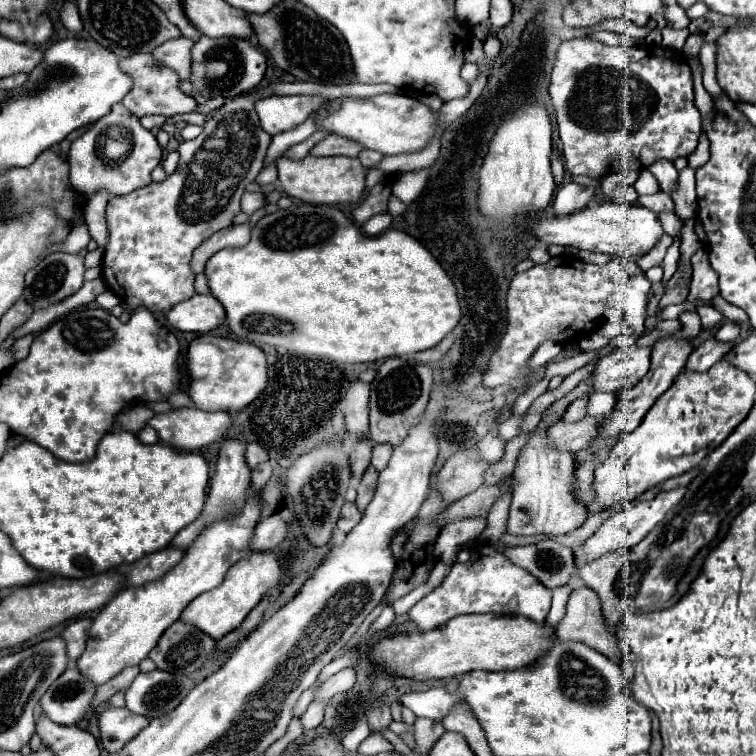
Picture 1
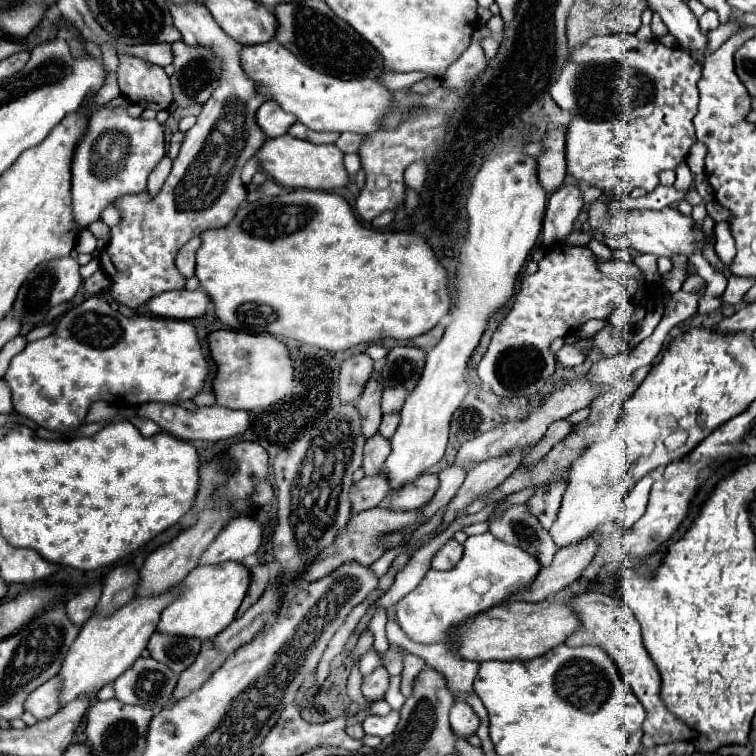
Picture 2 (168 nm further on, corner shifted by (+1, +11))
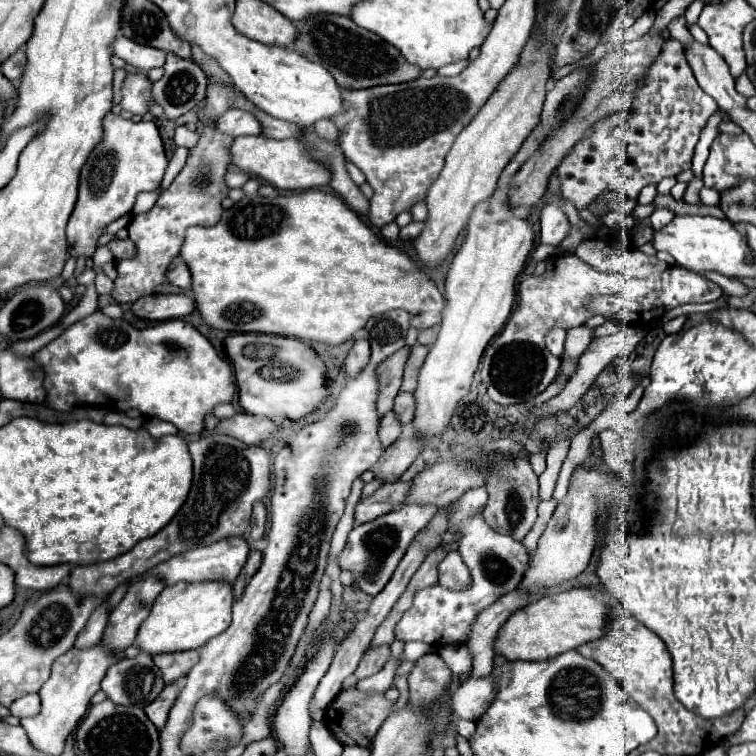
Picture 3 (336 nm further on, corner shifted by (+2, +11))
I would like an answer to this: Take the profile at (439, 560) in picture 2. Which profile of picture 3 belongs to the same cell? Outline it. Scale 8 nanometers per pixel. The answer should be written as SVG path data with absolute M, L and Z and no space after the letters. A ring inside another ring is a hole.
M452 551L442 559L442 563L438 565L438 573L440 573L440 585L444 589L460 591L470 585L470 573L466 565L462 565L458 551Z

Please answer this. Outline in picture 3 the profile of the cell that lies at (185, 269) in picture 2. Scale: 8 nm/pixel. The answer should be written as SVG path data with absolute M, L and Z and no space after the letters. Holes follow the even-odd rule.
M176 257L166 271L166 281L180 287L182 291L190 291L190 271L186 269L186 265L182 265L182 259Z

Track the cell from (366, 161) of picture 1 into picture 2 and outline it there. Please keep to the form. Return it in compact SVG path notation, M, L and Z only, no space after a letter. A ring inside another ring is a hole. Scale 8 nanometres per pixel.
M343 133L341 139L335 143L343 153L357 153L359 151L359 143L363 141L363 135L353 135L353 133Z

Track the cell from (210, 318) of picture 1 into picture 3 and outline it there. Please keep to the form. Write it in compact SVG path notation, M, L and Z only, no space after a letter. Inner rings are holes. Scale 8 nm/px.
M178 293L178 295L148 295L132 303L132 313L140 319L148 321L168 321L180 319L194 311L194 299Z

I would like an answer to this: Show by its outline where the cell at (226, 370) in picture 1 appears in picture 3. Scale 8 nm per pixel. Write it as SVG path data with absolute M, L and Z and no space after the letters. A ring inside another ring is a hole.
M236 333L224 341L228 359L236 367L236 385L240 405L262 417L284 415L292 421L314 413L326 399L326 365L322 357L304 341L280 335ZM268 363L268 369L266 369Z

